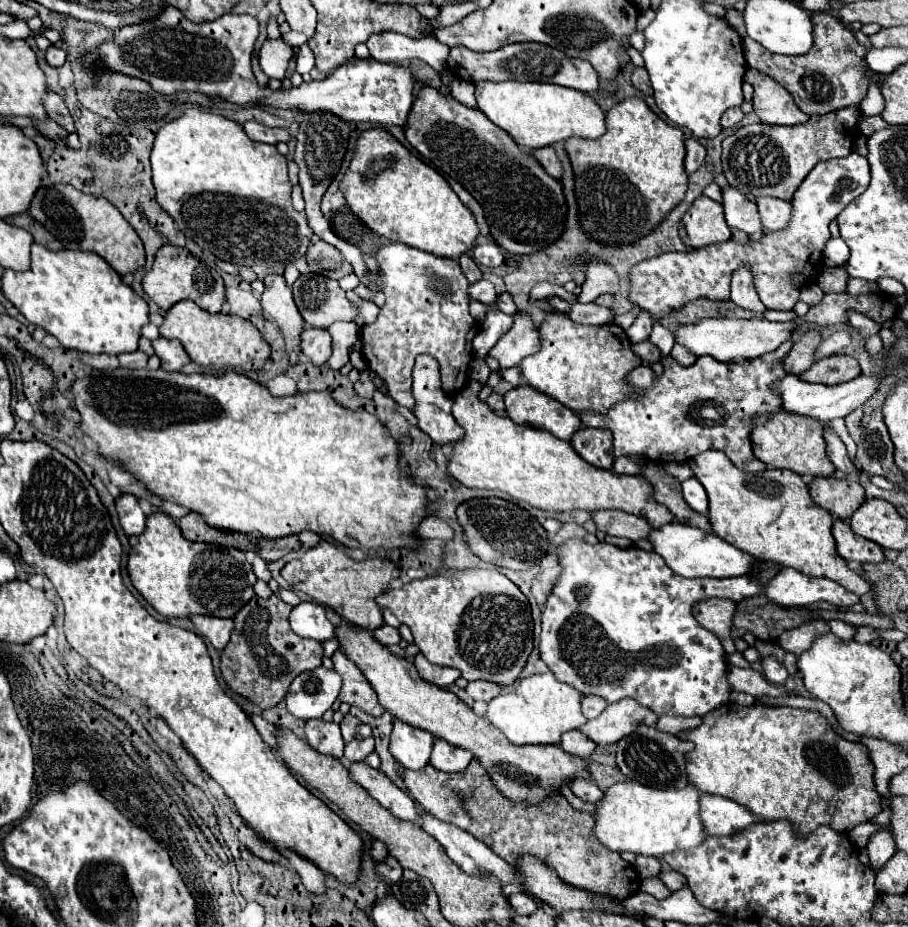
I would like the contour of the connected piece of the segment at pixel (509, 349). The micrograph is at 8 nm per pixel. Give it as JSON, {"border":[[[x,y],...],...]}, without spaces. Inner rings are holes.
{"border":[[[515,312],[513,328],[491,348],[489,356],[497,358],[501,370],[519,366],[523,358],[535,354],[539,350],[539,334],[533,326],[531,318]]]}

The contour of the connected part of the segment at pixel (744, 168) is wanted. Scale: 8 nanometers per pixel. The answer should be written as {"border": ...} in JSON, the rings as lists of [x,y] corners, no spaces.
{"border":[[[851,106],[825,116],[811,116],[809,122],[801,126],[767,126],[757,122],[737,128],[723,140],[723,176],[733,188],[739,188],[743,196],[775,196],[791,200],[795,190],[819,162],[843,158],[853,152],[859,116],[861,110]]]}

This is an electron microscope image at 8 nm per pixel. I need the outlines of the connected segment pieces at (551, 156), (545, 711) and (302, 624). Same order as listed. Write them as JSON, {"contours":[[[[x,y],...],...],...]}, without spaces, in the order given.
{"contours":[[[[549,146],[549,148],[533,150],[531,154],[539,160],[539,164],[541,164],[551,176],[555,176],[557,180],[561,180],[561,176],[563,176],[563,166],[561,166],[561,160],[557,158],[557,154],[555,154],[555,150],[553,150],[551,146]]],[[[551,672],[545,674],[533,674],[517,682],[517,688],[513,688],[507,694],[495,696],[495,700],[487,702],[485,718],[495,726],[511,744],[523,746],[523,744],[559,744],[561,734],[579,728],[587,722],[587,718],[581,714],[581,694],[565,684],[559,682]]],[[[301,602],[295,606],[289,622],[293,632],[297,632],[301,638],[313,638],[317,642],[335,638],[335,626],[329,622],[325,608],[317,602]]]]}

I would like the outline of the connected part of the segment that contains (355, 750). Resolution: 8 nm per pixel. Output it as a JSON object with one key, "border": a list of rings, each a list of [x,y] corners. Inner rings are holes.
{"border":[[[373,736],[365,738],[365,740],[353,740],[345,746],[345,760],[347,762],[361,762],[367,754],[371,754],[375,748],[375,740]]]}

